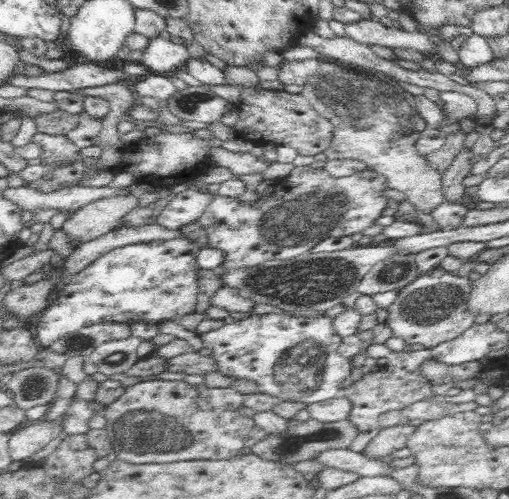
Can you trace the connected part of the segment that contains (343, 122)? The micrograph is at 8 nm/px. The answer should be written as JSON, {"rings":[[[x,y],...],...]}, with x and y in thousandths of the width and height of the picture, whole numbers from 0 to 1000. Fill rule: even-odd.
{"rings":[[[633,120],[625,142],[593,172],[591,190],[621,218],[629,232],[654,248],[654,279],[637,309],[648,321],[688,319],[711,323],[721,339],[733,339],[758,353],[760,377],[774,377],[798,393],[815,417],[847,429],[874,403],[868,381],[868,347],[843,331],[835,315],[825,315],[817,285],[823,269],[839,255],[837,242],[817,224],[815,192],[782,170],[780,162],[754,148],[709,134],[686,132],[672,124]]]}

